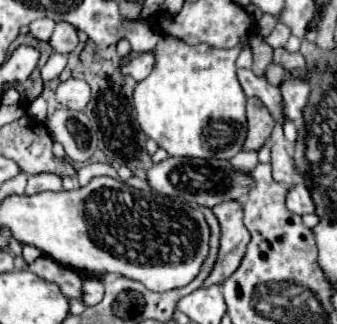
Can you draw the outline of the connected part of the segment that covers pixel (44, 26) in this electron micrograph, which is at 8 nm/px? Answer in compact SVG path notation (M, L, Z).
M37 19L37 21L33 21L33 23L29 25L29 31L31 31L31 35L33 35L35 39L47 41L47 39L51 37L53 27L55 27L55 21L53 21L53 19Z

